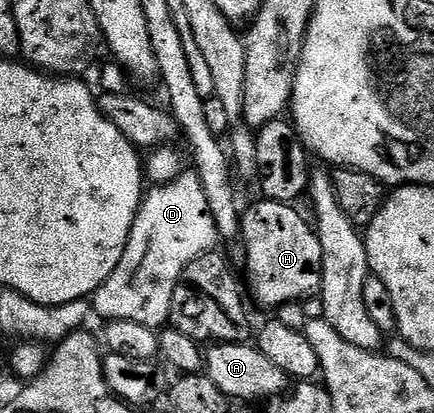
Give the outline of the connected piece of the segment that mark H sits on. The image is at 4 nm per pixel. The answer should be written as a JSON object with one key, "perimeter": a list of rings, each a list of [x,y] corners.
{"perimeter":[[[265,198],[259,199],[259,204],[254,204],[250,209],[245,209],[242,212],[242,231],[240,233],[240,245],[242,244],[242,252],[246,255],[246,280],[244,276],[244,284],[250,292],[254,295],[254,300],[262,308],[271,308],[277,310],[283,308],[286,304],[297,304],[299,302],[306,302],[309,296],[317,297],[322,291],[322,247],[320,246],[320,238],[318,233],[314,231],[311,221],[306,220],[297,212],[297,207],[294,204],[281,204],[275,200],[268,200]]]}

